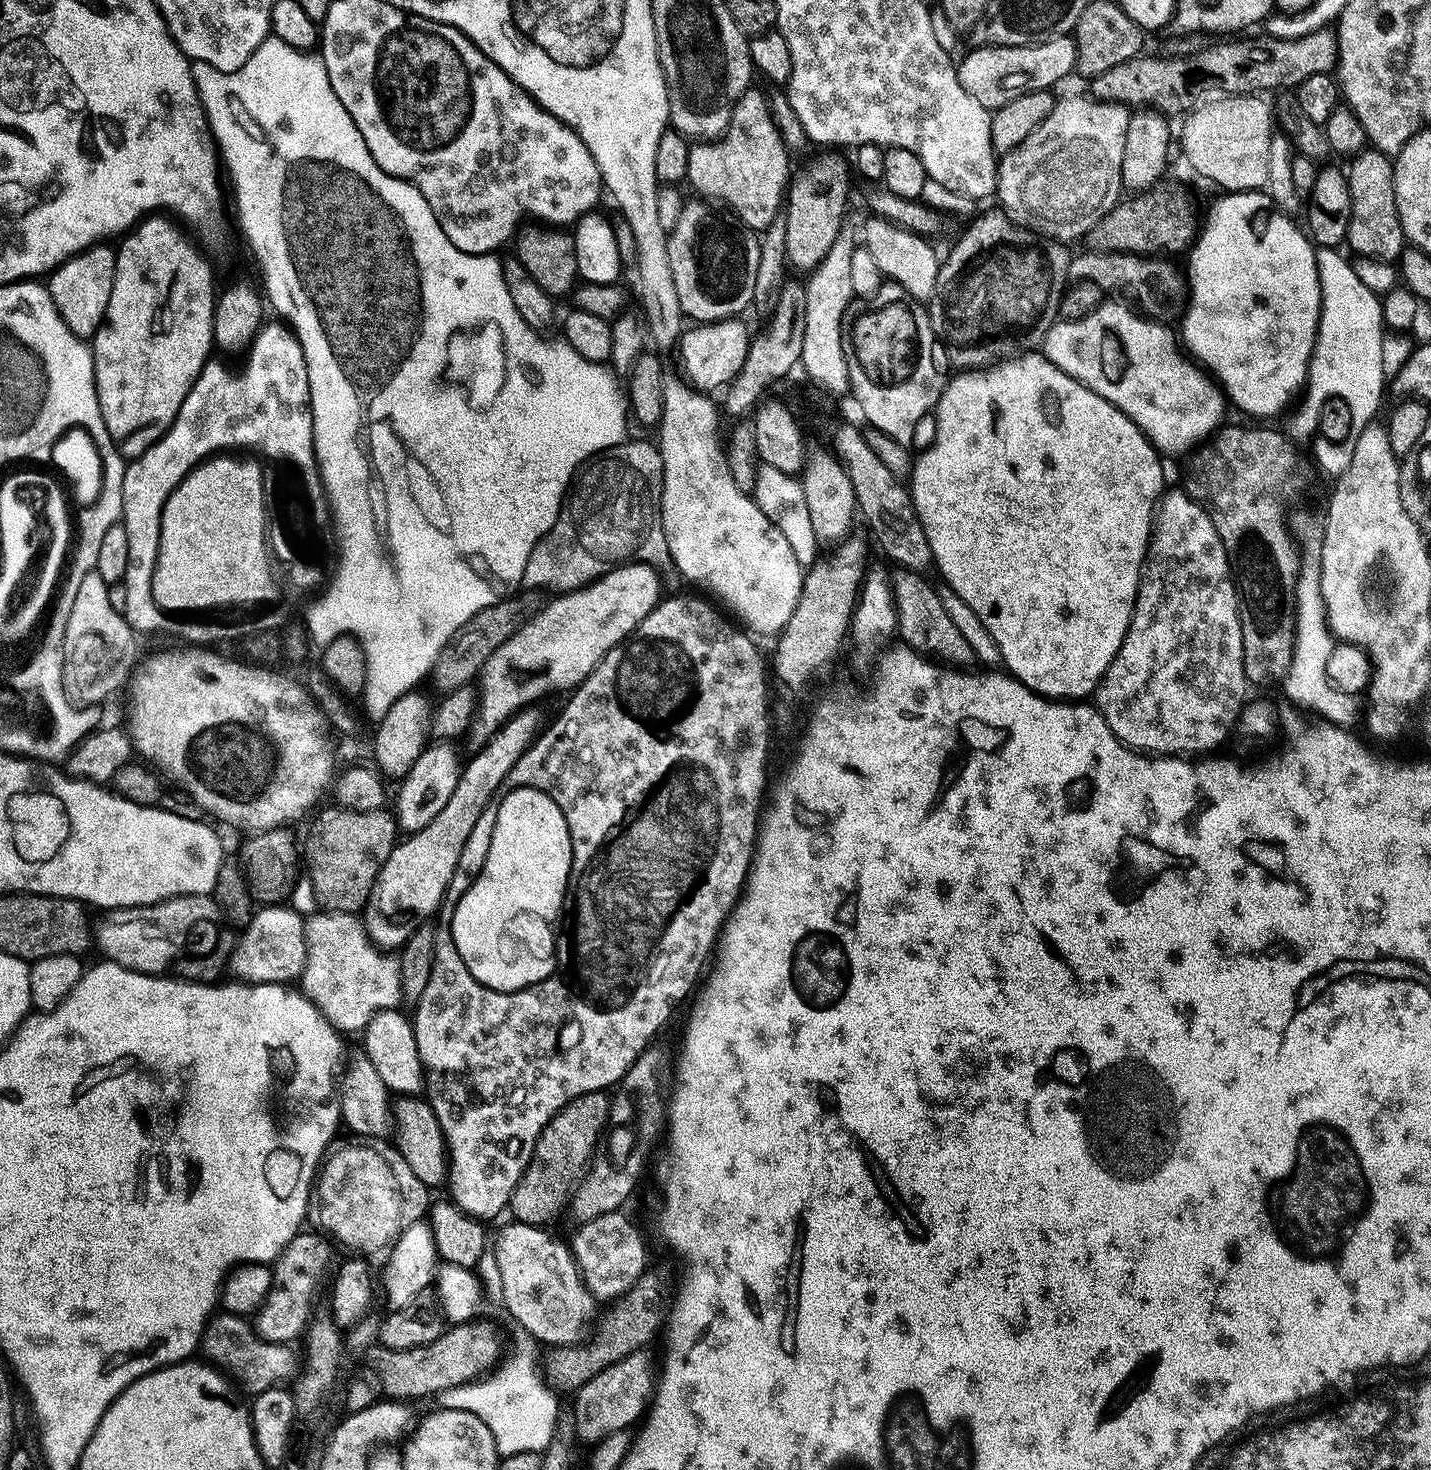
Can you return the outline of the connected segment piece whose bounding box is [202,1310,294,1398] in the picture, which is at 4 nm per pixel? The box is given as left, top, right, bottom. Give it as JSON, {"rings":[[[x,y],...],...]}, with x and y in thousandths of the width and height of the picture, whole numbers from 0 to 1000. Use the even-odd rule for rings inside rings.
{"rings":[[[157,891],[146,900],[141,912],[142,922],[145,922],[143,923],[150,930],[164,939],[168,945],[171,944],[176,951],[186,948],[186,946],[198,944],[205,938],[204,919],[203,916],[198,914],[186,913],[173,897]]]}

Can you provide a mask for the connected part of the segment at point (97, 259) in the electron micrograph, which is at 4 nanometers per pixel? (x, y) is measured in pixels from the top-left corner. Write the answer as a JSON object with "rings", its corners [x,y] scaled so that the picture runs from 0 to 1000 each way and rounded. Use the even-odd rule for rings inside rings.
{"rings":[[[68,167],[61,169],[57,173],[48,177],[38,185],[36,186],[32,195],[41,208],[41,214],[49,222],[52,229],[57,230],[66,229],[73,221],[73,217],[77,208],[77,200],[80,200],[80,189],[81,188],[80,168]]]}

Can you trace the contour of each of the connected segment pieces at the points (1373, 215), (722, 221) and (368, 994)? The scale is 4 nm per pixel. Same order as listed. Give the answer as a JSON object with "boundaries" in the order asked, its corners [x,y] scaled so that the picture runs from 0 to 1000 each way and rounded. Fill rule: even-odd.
{"boundaries":[[[[954,102],[947,107],[944,112],[945,115],[941,115],[941,117],[945,138],[945,144],[942,146],[941,168],[945,168],[948,175],[954,174],[958,177],[964,177],[966,179],[975,180],[983,168],[983,161],[976,139],[976,118],[973,110],[965,103]]],[[[479,138],[476,150],[466,165],[471,195],[474,195],[474,205],[477,205],[477,211],[481,218],[487,218],[486,220],[491,222],[520,215],[519,212],[528,201],[528,195],[532,193],[530,186],[532,170],[532,161],[518,152],[514,146],[497,138],[489,138],[492,139]]],[[[224,620],[223,622],[216,622],[214,626],[215,656],[211,665],[211,674],[215,681],[234,698],[235,702],[254,703],[264,689],[277,688],[283,682],[280,653],[276,650],[269,649],[261,642],[255,631],[255,627],[251,622],[229,620]]]]}

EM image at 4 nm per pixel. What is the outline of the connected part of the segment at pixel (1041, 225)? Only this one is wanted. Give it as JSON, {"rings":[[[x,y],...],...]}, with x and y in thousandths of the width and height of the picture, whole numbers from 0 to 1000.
{"rings":[[[749,65],[747,68],[741,67],[739,70],[737,78],[734,78],[734,80],[731,80],[731,83],[728,83],[728,86],[725,86],[725,88],[723,88],[723,91],[720,91],[720,94],[717,94],[717,97],[714,97],[714,99],[711,99],[711,102],[704,104],[698,110],[696,120],[696,131],[697,134],[699,133],[698,141],[704,146],[704,149],[708,150],[713,155],[717,155],[725,161],[729,161],[731,163],[740,163],[741,166],[748,167],[751,163],[755,163],[757,161],[758,163],[762,161],[767,151],[770,151],[770,148],[775,147],[784,137],[784,134],[786,133],[784,107],[787,105],[787,88],[790,86],[791,80],[792,77],[785,70],[783,71],[774,71],[771,68],[762,68],[760,65]]]}

